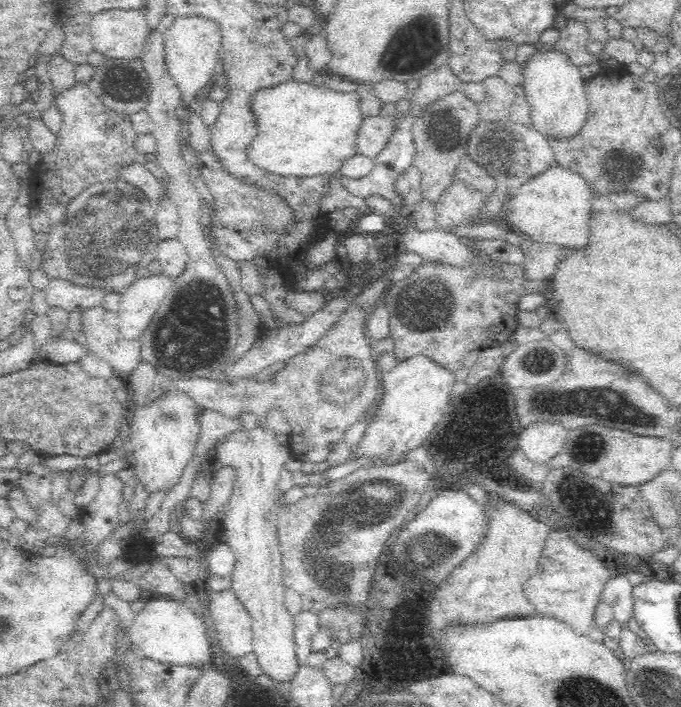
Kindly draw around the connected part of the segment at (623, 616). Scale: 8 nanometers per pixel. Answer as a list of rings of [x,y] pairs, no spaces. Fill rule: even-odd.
[[[618,576],[610,580],[610,584],[602,593],[602,601],[612,606],[614,619],[622,628],[634,618],[634,596],[626,576]]]

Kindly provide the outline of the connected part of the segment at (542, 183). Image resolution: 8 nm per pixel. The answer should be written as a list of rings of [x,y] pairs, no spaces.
[[[559,166],[556,169],[550,170],[542,174],[542,176],[537,176],[535,179],[530,180],[528,184],[524,184],[520,190],[513,191],[511,197],[504,202],[504,207],[502,210],[502,216],[505,217],[508,221],[510,221],[515,230],[520,233],[525,239],[531,240],[532,238],[536,240],[536,242],[546,242],[546,244],[558,244],[558,246],[564,246],[564,248],[570,248],[570,250],[580,250],[580,248],[584,248],[586,244],[588,244],[588,236],[590,236],[590,219],[592,216],[592,206],[590,206],[592,202],[592,192],[590,192],[590,188],[588,188],[588,184],[578,176],[578,174],[574,174],[574,172],[566,172],[566,170],[560,168]]]

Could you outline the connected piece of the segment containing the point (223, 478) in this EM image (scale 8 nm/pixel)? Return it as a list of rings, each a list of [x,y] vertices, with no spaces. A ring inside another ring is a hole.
[[[231,464],[217,466],[215,477],[210,480],[211,491],[204,509],[206,520],[222,511],[223,505],[232,496],[236,479],[237,472]]]

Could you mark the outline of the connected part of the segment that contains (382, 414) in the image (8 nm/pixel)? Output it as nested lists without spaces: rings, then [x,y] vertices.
[[[414,355],[400,359],[390,371],[380,373],[380,384],[384,396],[376,414],[376,430],[370,428],[364,434],[355,453],[350,453],[349,460],[364,456],[388,460],[412,448],[418,448],[422,440],[428,438],[428,434],[436,428],[436,424],[442,422],[442,414],[448,406],[456,378],[454,371],[442,368],[440,364],[430,360],[429,356]]]

